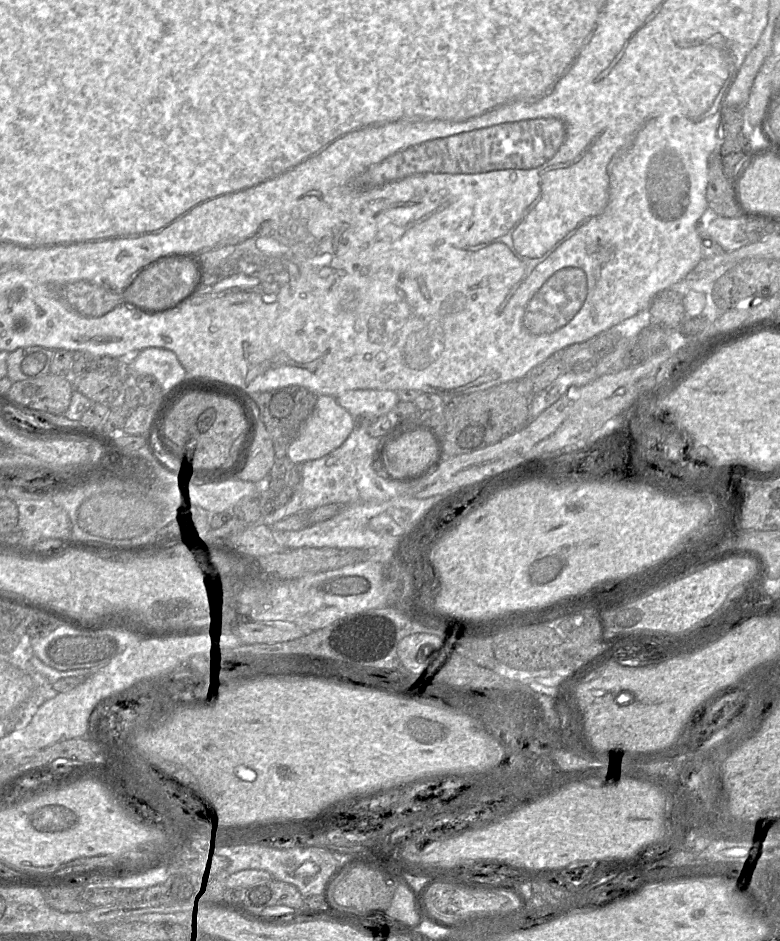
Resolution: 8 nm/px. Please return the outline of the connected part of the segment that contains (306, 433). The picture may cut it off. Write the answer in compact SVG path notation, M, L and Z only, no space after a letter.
M318 395L313 412L288 446L286 456L294 464L303 464L306 461L321 458L342 445L354 428L355 417L342 407L335 397Z

